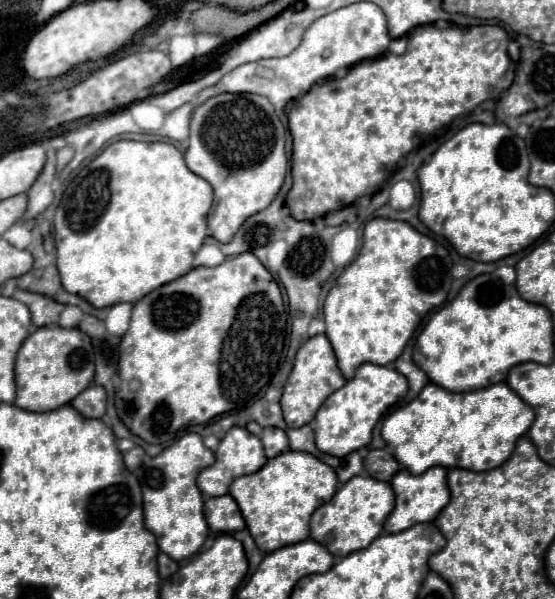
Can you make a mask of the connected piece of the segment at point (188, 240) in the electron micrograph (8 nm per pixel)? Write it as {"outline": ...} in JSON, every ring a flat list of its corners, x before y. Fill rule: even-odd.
{"outline":[[116,141,112,145,108,145,96,159,92,159,82,171,78,171,78,175,70,181,70,185,64,191,62,203,56,209,54,215,54,239,56,239,56,265,62,277,62,285,68,293,80,295,84,297,90,305,94,307,110,307,116,303,136,303,140,297,148,295,152,289,174,281,176,277,182,277,184,273,188,273,192,269,192,259,198,253,198,249,204,243,208,225,206,225,206,215,212,207,212,185,208,181,204,181,202,177,198,177,196,173,192,173,186,163,184,163,184,155,172,145,172,143,144,143,144,141]]}

